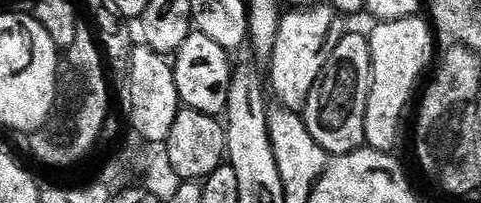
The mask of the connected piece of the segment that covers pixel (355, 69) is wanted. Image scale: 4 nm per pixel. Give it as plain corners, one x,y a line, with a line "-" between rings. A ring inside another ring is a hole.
355,30
337,42
337,50
329,54
321,78
313,86
305,105
307,127
315,134
320,144
331,150
350,150
364,147
365,112
371,93
371,41

